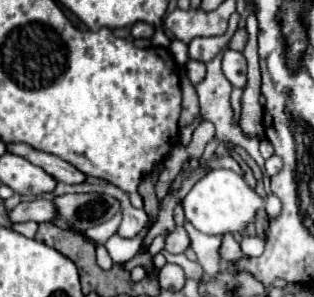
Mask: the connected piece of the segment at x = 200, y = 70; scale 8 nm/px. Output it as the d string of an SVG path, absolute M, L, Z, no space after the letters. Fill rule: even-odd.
M190 59L190 61L186 63L186 71L188 71L190 81L192 81L194 85L198 85L198 83L200 83L200 81L206 77L206 63Z

